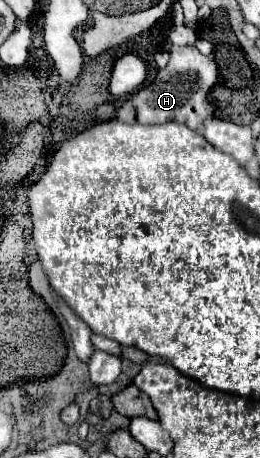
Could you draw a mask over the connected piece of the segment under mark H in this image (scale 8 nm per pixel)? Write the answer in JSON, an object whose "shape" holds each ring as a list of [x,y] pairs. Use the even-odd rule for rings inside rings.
{"shape":[[[172,46],[170,62],[162,68],[156,80],[128,98],[116,114],[120,122],[138,122],[138,124],[166,124],[180,122],[192,130],[198,130],[214,114],[214,106],[208,100],[210,90],[218,82],[218,66],[212,56],[202,56],[196,46]]]}

